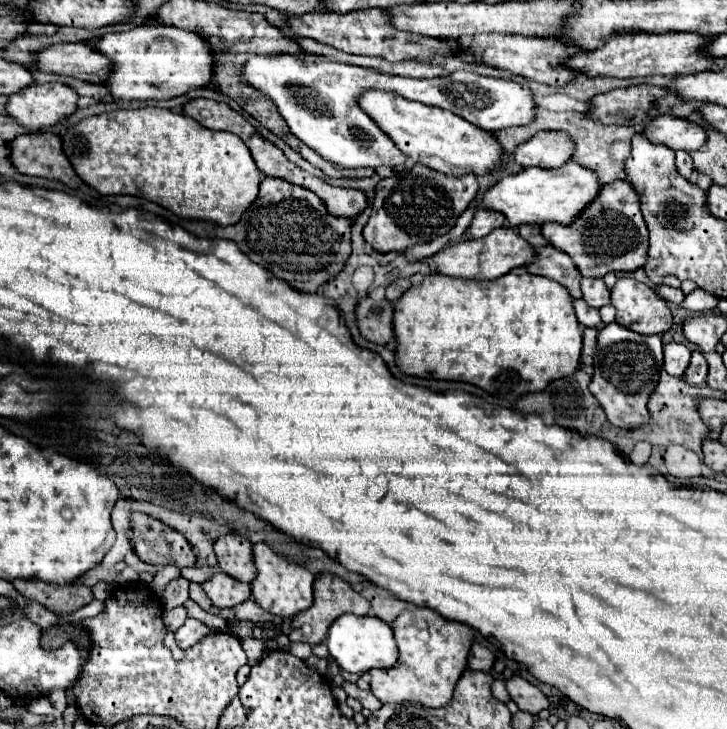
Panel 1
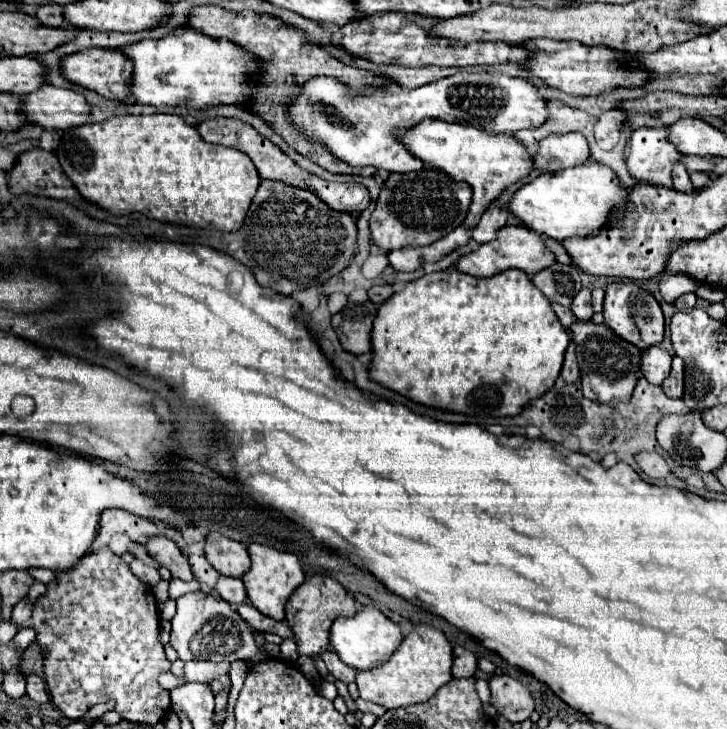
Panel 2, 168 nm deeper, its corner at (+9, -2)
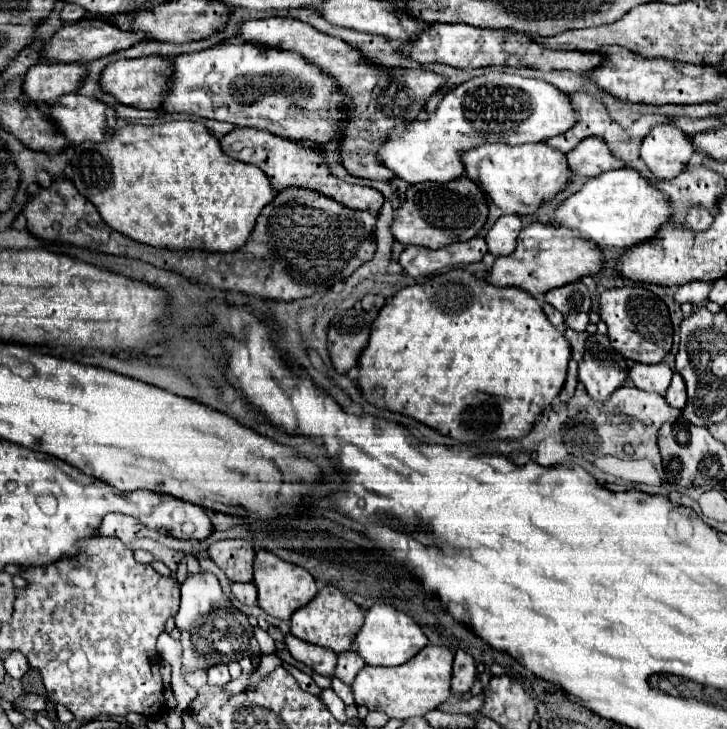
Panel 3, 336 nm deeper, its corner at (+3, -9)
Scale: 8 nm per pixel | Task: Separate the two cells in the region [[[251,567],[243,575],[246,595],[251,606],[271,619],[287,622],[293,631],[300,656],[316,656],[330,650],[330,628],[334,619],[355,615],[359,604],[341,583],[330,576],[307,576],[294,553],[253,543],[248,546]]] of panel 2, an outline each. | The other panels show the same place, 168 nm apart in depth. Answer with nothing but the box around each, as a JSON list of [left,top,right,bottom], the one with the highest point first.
[[242,543,308,621],[284,574,359,657]]

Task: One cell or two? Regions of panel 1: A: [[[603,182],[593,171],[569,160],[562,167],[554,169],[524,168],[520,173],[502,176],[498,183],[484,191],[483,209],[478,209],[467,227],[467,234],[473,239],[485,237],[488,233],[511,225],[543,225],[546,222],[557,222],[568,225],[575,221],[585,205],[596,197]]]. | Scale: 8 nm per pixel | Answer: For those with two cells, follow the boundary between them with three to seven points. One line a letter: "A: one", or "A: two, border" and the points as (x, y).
A: two, border (483, 209), (500, 212), (506, 218), (507, 223)

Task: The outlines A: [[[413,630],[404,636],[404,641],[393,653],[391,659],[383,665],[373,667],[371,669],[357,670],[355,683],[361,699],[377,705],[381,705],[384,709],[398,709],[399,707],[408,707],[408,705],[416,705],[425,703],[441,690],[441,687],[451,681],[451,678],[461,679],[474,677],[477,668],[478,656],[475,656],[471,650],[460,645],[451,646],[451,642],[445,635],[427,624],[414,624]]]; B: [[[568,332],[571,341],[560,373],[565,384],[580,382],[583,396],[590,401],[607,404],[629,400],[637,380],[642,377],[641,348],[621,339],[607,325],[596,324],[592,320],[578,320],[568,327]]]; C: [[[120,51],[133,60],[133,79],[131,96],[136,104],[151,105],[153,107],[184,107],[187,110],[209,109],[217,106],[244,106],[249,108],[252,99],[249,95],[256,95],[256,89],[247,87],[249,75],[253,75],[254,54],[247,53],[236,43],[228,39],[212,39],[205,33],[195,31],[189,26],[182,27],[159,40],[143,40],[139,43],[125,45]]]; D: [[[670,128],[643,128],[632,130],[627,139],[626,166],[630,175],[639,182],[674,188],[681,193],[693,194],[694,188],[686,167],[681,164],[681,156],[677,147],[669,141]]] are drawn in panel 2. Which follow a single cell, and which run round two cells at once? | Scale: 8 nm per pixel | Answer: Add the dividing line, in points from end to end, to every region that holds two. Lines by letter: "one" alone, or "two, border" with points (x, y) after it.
A: two, border (453, 647), (453, 657), (450, 666), (450, 675), (452, 677)
B: two, border (571, 341), (574, 345), (580, 381)
C: one
D: two, border (679, 162), (671, 170), (673, 187)

